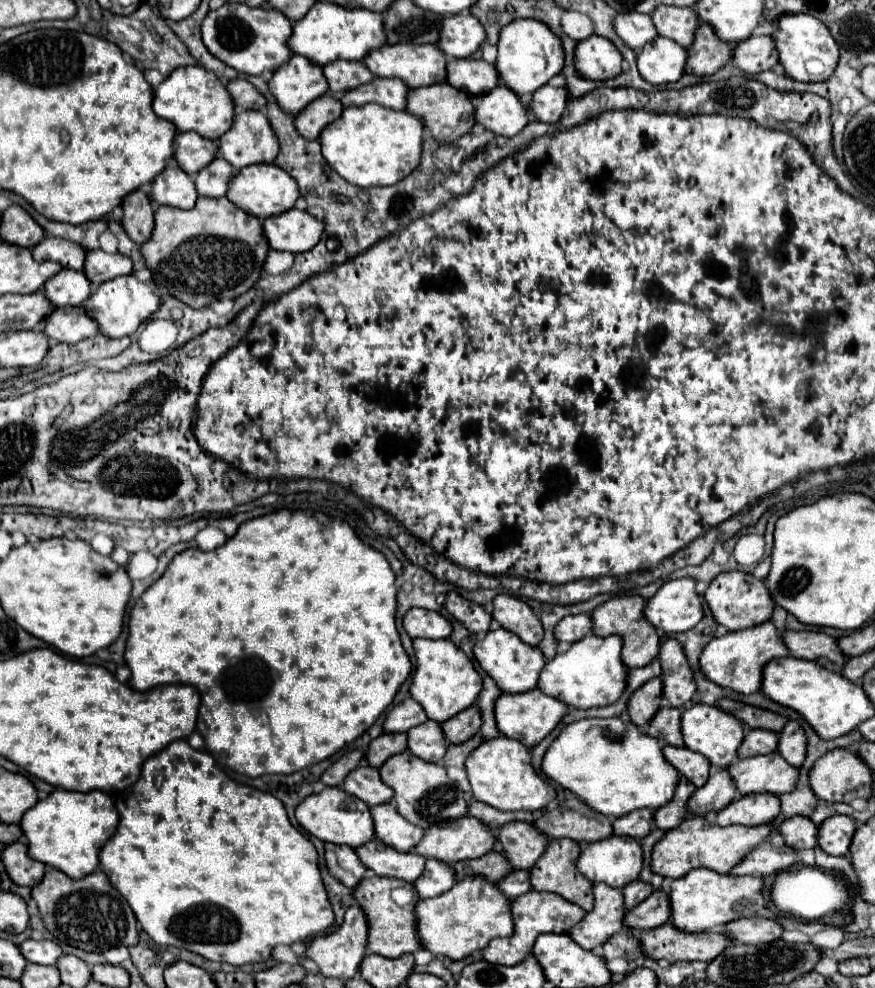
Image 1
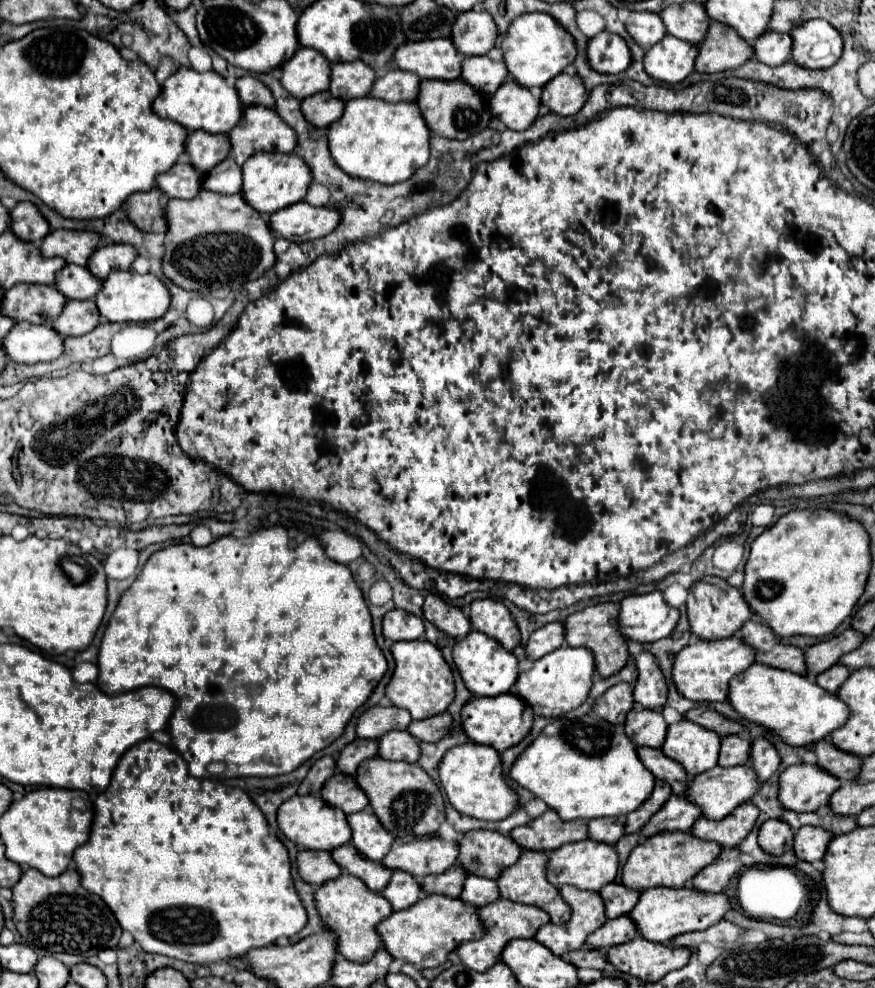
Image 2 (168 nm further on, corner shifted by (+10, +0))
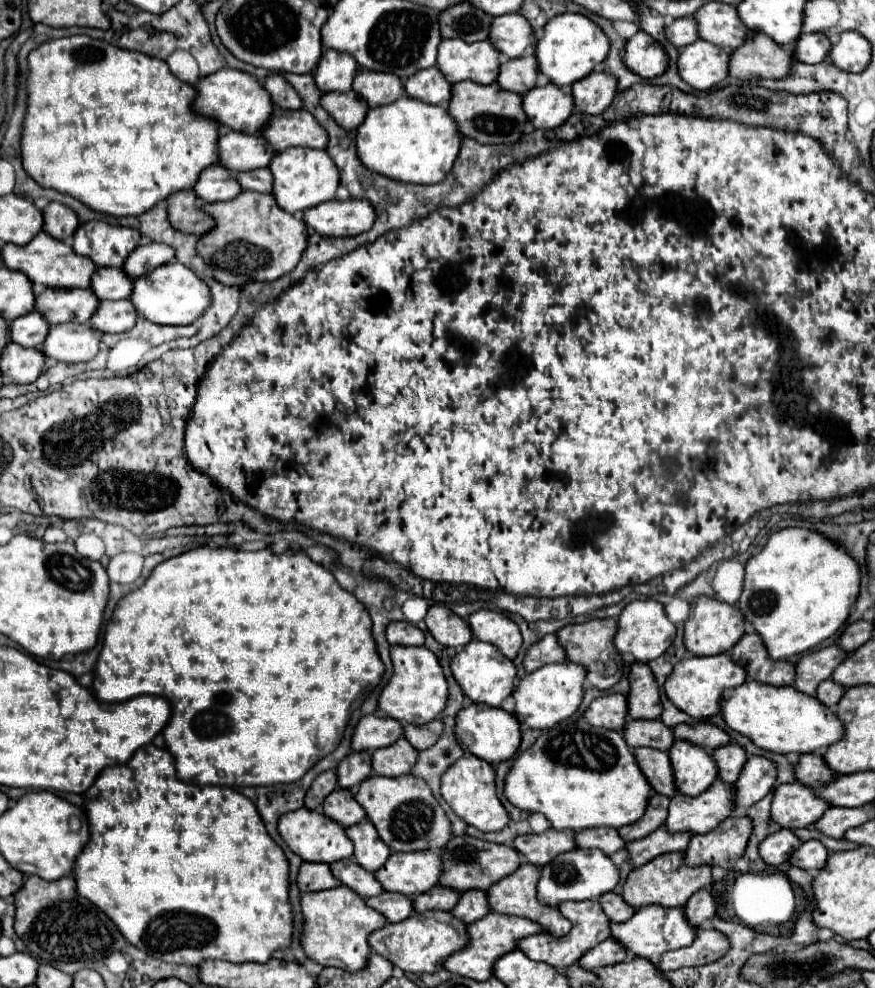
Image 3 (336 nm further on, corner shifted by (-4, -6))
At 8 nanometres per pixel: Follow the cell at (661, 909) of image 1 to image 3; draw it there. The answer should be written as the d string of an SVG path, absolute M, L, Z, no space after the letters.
M608 938L606 942L590 948L580 960L578 964L586 970L596 970L596 968L602 968L602 966L612 966L612 964L618 964L618 962L624 962L628 958L626 950L614 942L612 938Z

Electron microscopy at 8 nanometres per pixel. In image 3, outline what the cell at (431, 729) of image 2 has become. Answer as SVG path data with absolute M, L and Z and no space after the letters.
M434 720L434 722L426 722L422 726L414 726L414 724L406 724L404 726L404 738L408 742L412 742L412 746L416 750L426 750L428 746L432 746L438 736L442 732L442 722L440 720Z

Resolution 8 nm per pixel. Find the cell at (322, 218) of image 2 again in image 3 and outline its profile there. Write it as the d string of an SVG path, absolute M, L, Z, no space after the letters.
M364 198L330 200L304 210L304 222L320 236L356 236L370 230L374 220L374 206Z

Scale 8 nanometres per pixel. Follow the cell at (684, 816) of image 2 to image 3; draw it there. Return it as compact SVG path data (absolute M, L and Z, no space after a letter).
M660 826L656 832L648 834L646 838L634 840L626 844L626 860L638 868L646 862L650 862L652 858L666 854L666 852L684 852L686 846L690 842L690 834L682 832L682 834L670 834L664 826Z

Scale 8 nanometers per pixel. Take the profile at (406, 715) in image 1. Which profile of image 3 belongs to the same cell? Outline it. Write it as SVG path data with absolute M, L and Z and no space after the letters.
M374 714L362 716L354 726L352 750L370 752L394 744L402 736L402 724L394 718L380 718Z

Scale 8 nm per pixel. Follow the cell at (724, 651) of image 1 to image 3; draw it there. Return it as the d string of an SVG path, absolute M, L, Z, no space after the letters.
M718 654L718 656L690 656L680 660L674 670L668 674L664 682L664 692L668 700L682 712L686 712L692 718L708 718L718 714L718 702L720 694L726 688L740 686L746 680L746 670L742 666L734 664L734 660L728 654Z

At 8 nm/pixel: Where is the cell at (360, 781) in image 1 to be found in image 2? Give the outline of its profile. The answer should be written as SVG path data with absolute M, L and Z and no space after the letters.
M336 772L328 780L328 784L324 784L320 796L328 804L344 810L346 814L354 814L368 808L368 796L364 796L364 792L356 788L356 778L342 772Z

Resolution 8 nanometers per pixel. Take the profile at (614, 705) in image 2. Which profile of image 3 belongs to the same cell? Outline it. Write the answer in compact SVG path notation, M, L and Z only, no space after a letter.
M608 694L602 698L596 698L584 712L584 720L590 726L608 728L622 732L626 722L626 696L622 694Z

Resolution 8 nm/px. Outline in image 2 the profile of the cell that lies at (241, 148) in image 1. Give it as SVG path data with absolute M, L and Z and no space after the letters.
M250 106L242 110L242 118L230 132L232 156L236 164L244 164L256 152L290 154L296 144L294 130L280 120L280 116L264 106Z

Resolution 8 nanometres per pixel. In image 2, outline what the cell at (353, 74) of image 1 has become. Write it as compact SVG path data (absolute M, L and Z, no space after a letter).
M338 62L332 64L330 74L330 94L338 100L352 100L366 96L372 88L376 74L364 62Z

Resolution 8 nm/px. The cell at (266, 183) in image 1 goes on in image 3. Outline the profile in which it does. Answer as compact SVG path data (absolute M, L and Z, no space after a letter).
M288 148L278 152L270 166L274 174L274 196L278 206L290 214L300 214L320 202L332 200L336 196L336 188L340 184L340 174L332 158L326 150L312 150L312 148Z

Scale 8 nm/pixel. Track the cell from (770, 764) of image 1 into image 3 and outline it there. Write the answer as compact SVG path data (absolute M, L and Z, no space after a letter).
M716 780L702 796L686 798L672 796L668 806L668 818L664 822L668 832L688 832L702 834L714 830L718 822L726 820L732 814L734 786Z

